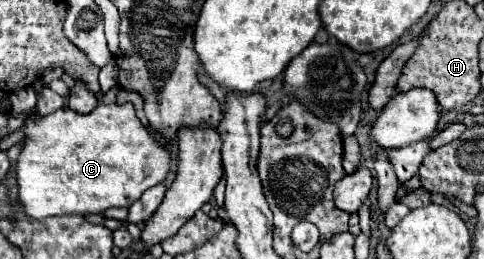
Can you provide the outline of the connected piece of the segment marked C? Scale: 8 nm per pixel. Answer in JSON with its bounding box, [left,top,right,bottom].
[18,103,172,219]

